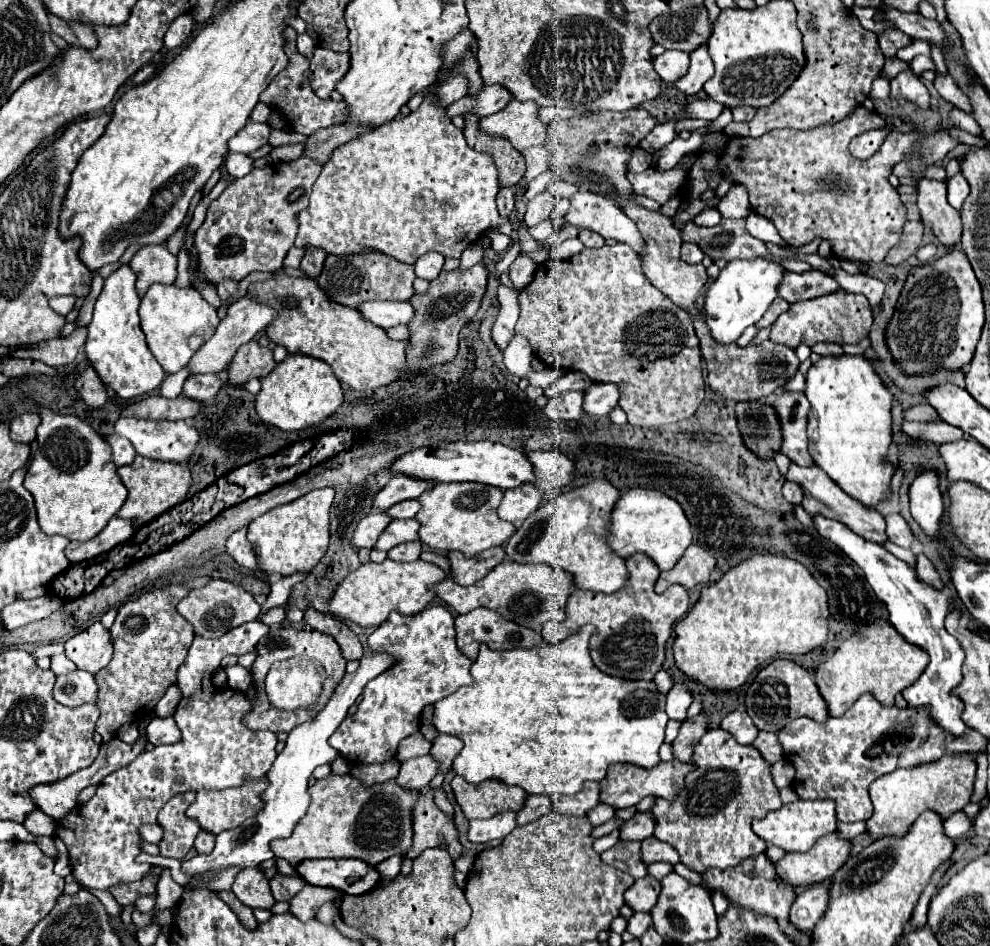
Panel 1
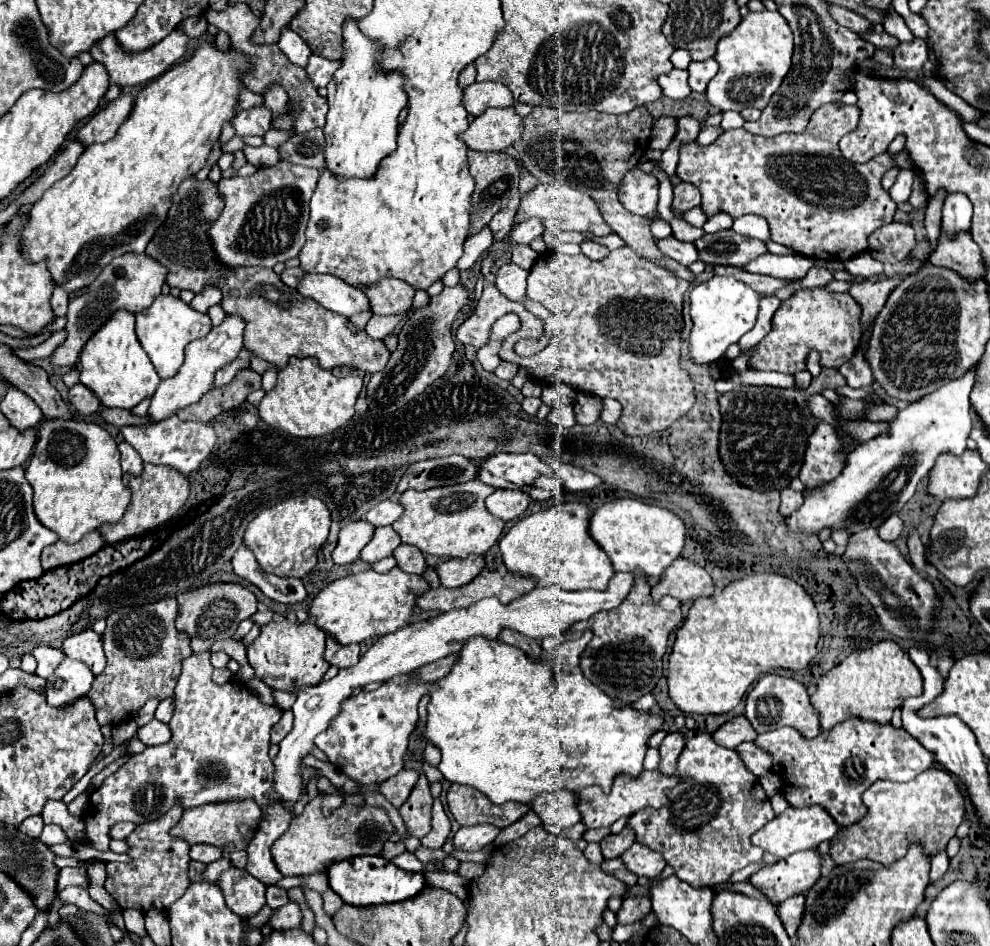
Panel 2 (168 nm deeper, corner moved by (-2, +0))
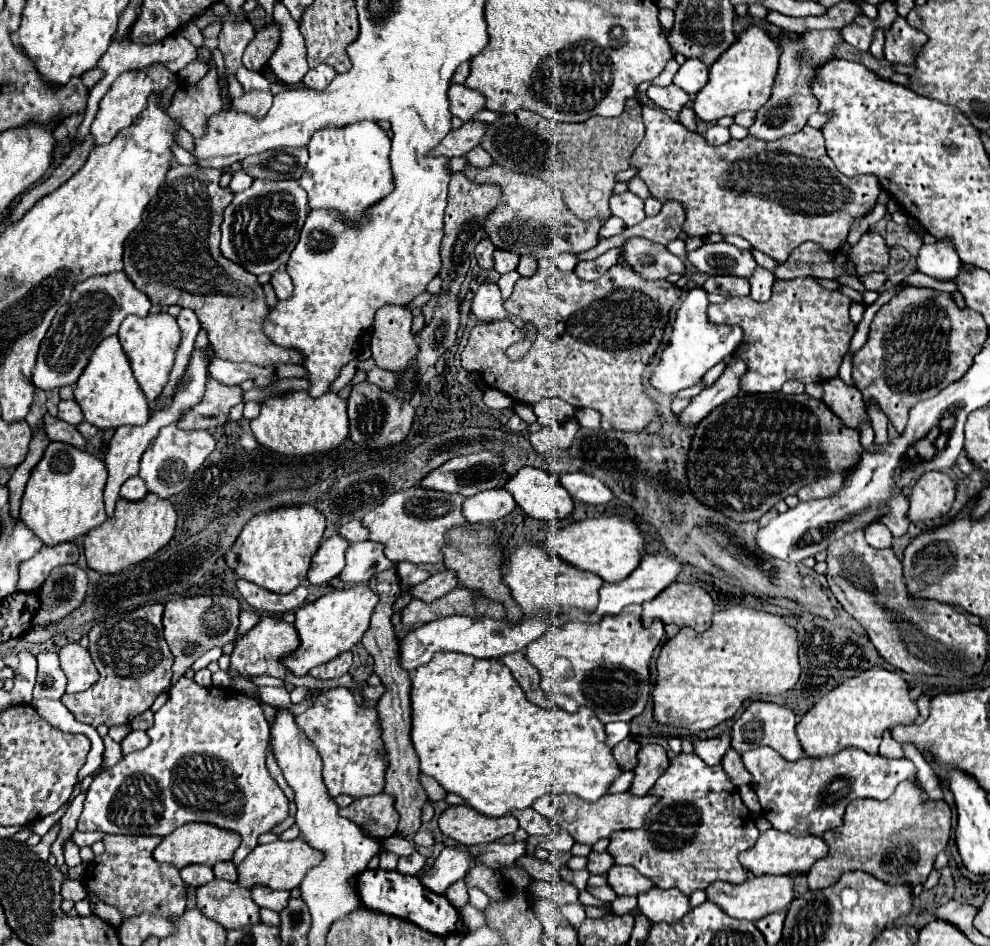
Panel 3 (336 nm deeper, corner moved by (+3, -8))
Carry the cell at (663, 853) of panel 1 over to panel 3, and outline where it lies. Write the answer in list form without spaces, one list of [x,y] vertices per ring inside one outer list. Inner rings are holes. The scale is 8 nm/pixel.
[[[614,864],[608,870],[608,884],[612,886],[612,890],[618,896],[622,896],[622,894],[638,896],[642,892],[648,892],[654,886],[652,880],[646,880],[646,876],[642,876],[636,868],[618,866],[618,864]]]

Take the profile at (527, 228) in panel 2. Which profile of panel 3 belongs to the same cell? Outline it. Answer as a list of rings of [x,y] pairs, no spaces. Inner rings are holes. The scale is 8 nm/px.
[[[496,250],[494,252],[494,262],[496,262],[496,270],[498,274],[506,274],[510,270],[514,270],[520,262],[520,256],[518,254],[512,254],[512,252],[506,252],[506,250]]]

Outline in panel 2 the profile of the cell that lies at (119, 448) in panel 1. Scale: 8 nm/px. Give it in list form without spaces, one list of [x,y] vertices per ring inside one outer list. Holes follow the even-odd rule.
[[[121,442],[119,444],[119,452],[121,452],[121,468],[123,468],[123,474],[141,476],[143,462],[139,460],[139,454],[135,452],[135,448],[131,448],[131,444],[127,444],[127,442]]]

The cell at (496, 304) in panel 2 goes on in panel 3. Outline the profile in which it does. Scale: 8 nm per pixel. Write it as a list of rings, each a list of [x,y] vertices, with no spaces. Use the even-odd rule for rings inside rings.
[[[624,260],[614,264],[602,278],[594,282],[580,280],[574,272],[564,274],[556,266],[546,270],[536,270],[530,278],[520,278],[510,294],[506,308],[510,316],[522,318],[530,324],[536,324],[536,340],[530,354],[522,360],[512,362],[506,358],[504,350],[514,344],[520,334],[514,328],[510,318],[496,320],[490,324],[476,324],[470,330],[468,344],[462,352],[462,366],[468,372],[478,372],[488,384],[488,388],[506,392],[516,402],[536,404],[542,398],[562,398],[574,408],[594,408],[602,414],[604,430],[622,430],[622,432],[642,432],[646,424],[652,424],[658,418],[658,402],[648,398],[642,386],[642,376],[648,364],[654,360],[658,348],[662,346],[664,328],[668,324],[668,314],[674,302],[680,298],[682,290],[668,280],[642,280],[634,268],[630,268]]]

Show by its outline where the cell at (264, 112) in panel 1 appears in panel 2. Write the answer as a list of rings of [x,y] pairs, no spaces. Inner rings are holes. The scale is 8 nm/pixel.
[[[241,88],[241,92],[239,92],[239,108],[251,108],[255,104],[263,104],[263,98],[257,96],[255,92],[251,92],[249,88]]]

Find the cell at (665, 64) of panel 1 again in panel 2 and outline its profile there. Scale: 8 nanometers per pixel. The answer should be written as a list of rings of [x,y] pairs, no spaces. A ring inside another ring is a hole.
[[[673,68],[671,72],[659,76],[657,84],[661,86],[663,96],[673,98],[673,100],[683,100],[683,98],[687,98],[691,94],[691,88],[687,84],[687,70]]]

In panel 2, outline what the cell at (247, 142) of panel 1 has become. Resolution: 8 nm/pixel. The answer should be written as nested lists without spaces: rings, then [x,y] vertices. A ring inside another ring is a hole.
[[[255,106],[249,110],[241,110],[233,118],[233,128],[237,136],[265,136],[265,132],[271,128],[271,110],[265,106]]]

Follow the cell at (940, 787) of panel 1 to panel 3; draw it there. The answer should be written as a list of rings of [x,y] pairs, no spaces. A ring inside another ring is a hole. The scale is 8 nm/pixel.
[[[914,780],[898,784],[896,792],[886,800],[854,800],[848,804],[844,824],[824,832],[828,856],[818,860],[808,872],[812,890],[832,886],[844,872],[862,870],[888,884],[920,884],[926,882],[934,868],[936,856],[948,846],[952,810],[944,800],[922,800],[922,788]]]

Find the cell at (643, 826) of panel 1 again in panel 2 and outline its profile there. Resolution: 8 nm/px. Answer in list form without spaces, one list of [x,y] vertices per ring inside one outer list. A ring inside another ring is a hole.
[[[623,828],[619,834],[605,836],[599,846],[605,858],[619,858],[633,842],[635,842],[635,836],[631,836],[631,828]]]

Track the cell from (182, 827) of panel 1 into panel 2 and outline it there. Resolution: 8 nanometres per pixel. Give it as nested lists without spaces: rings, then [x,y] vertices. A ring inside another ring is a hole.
[[[171,808],[165,816],[159,820],[151,820],[145,824],[139,824],[135,832],[127,836],[127,856],[131,856],[131,862],[107,862],[107,880],[105,890],[115,898],[115,902],[125,910],[133,908],[139,912],[159,910],[165,912],[177,898],[181,898],[187,890],[189,882],[189,844],[185,840],[175,840],[169,830],[179,822],[183,814],[183,808]]]

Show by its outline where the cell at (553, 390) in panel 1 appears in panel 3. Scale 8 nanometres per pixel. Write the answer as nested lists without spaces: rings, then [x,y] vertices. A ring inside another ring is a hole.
[[[544,398],[542,402],[534,404],[534,412],[542,426],[550,426],[550,424],[564,424],[570,418],[574,418],[576,408],[560,398]]]

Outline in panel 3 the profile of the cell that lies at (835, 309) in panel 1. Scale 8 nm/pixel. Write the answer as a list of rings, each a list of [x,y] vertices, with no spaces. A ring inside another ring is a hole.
[[[794,278],[776,280],[772,286],[772,298],[766,304],[756,304],[744,298],[732,298],[726,304],[710,304],[708,316],[714,324],[738,324],[744,330],[746,348],[742,350],[742,360],[748,364],[746,374],[740,378],[740,388],[744,392],[778,392],[786,380],[800,380],[802,384],[830,380],[838,374],[838,366],[850,348],[850,340],[856,332],[856,324],[848,316],[850,298],[822,288],[814,278]]]

